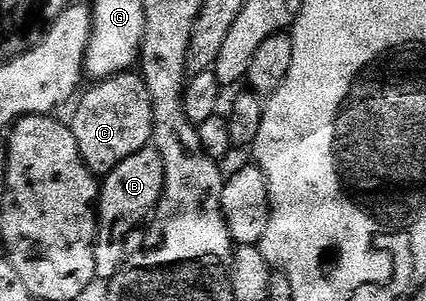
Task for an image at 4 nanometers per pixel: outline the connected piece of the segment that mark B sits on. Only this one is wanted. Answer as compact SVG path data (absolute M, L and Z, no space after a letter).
M151 145L142 147L133 153L133 157L125 157L125 161L121 161L121 165L102 180L95 232L95 274L100 280L110 281L123 270L127 238L134 233L135 226L159 206L164 185L165 165L161 161L161 153Z

